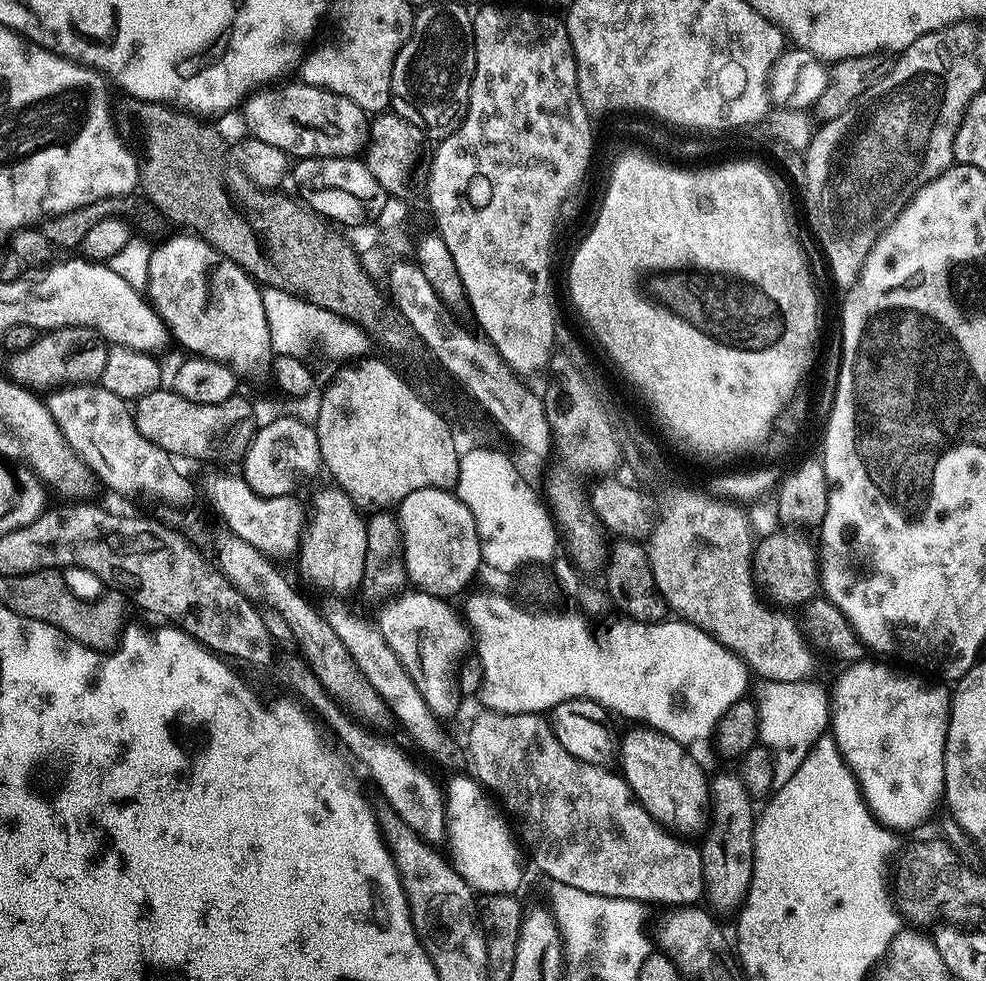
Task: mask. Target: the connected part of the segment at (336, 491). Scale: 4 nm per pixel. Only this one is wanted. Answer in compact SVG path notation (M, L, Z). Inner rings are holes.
M335 486L322 489L320 513L316 521L312 520L307 525L298 551L301 574L314 587L324 592L333 592L336 596L348 596L355 588L357 591L364 583L367 529L361 509L342 489Z

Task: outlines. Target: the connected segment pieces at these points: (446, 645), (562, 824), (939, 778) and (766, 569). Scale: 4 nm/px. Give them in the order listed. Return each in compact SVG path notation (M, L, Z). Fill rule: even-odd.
M408 590L395 597L392 604L385 608L381 620L378 620L380 633L386 638L390 650L398 654L398 662L406 666L406 674L414 678L414 686L418 686L418 694L426 698L426 706L438 717L447 718L456 712L462 703L460 694L460 677L458 675L462 661L469 655L468 647L472 644L472 632L464 625L465 617L451 608L447 599L431 596L419 590Z
M487 710L481 711L479 714L481 716L474 717L472 725L468 728L468 744L466 740L466 756L467 759L468 756L472 759L471 775L479 780L485 789L503 805L507 815L518 825L518 836L522 841L523 847L526 849L527 855L528 852L532 855L533 862L549 876L549 881L563 884L574 890L586 890L586 894L602 894L610 898L639 900L641 902L647 902L649 905L652 903L668 904L664 906L692 906L705 895L703 886L703 862L700 856L701 849L696 846L691 848L688 845L691 843L677 838L663 824L659 824L637 802L631 786L628 785L627 780L624 779L619 771L608 772L612 770L599 764L587 764L578 758L574 758L574 754L570 754L570 750L566 750L566 746L562 746L562 742L558 742L551 723L543 715L535 712L531 712L530 714L498 714L497 712Z
M865 658L847 665L848 668L836 680L836 685L830 688L830 735L836 740L837 749L841 752L845 763L853 774L860 788L860 793L864 797L869 810L873 813L886 828L899 830L898 828L916 828L919 824L924 824L932 816L932 811L936 807L941 807L944 795L944 751L946 750L946 738L948 737L948 718L952 715L952 697L949 689L943 683L927 684L919 675L903 676L900 672L895 672L891 668L891 663L881 662L879 659L871 660Z
M792 530L780 531L784 532L772 532L761 544L759 541L755 545L752 553L752 578L757 589L773 605L784 610L792 610L795 604L803 606L817 595L820 588L818 552L813 541L811 544L800 537L803 535Z

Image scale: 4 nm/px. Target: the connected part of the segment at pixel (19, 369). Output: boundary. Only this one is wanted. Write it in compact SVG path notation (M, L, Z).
M54 328L45 331L32 346L13 351L8 357L8 379L37 394L99 381L106 370L109 345L89 328Z

